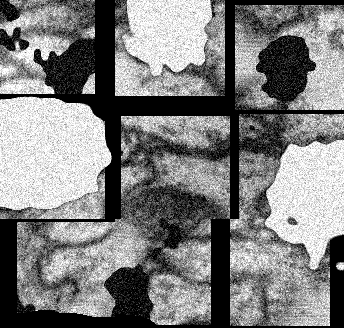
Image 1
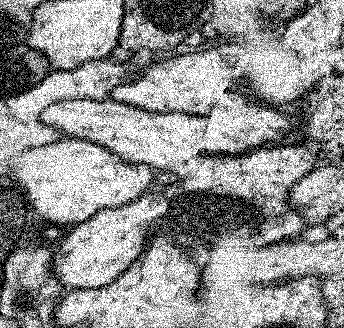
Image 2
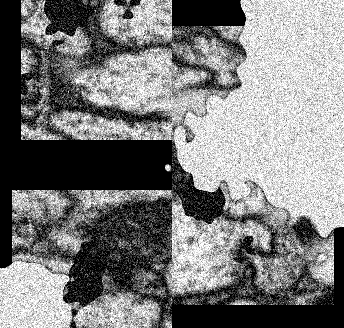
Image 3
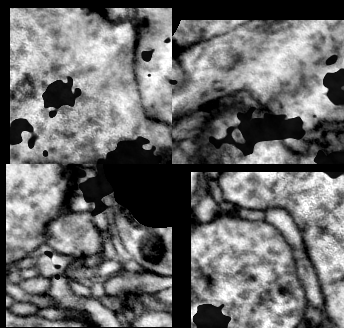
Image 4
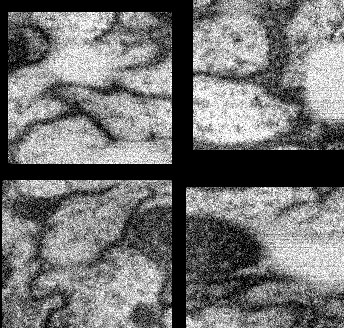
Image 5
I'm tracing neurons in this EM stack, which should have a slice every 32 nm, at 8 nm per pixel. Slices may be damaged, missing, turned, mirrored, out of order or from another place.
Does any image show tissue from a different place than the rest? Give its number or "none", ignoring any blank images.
4

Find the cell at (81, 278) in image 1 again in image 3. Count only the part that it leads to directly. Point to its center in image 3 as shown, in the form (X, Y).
(189, 250)

